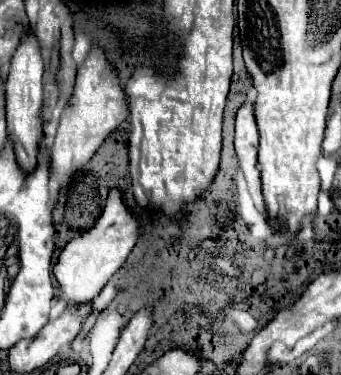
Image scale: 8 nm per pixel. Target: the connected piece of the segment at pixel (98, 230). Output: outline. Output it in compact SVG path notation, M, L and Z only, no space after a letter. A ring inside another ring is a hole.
M114 188L108 196L106 208L98 218L98 222L88 232L70 240L62 250L54 266L54 276L58 280L58 290L54 298L66 300L72 306L92 302L100 294L100 290L106 286L106 282L116 274L116 270L124 264L126 256L136 244L136 238L138 238L138 222L126 210L126 206L122 204L120 192Z

